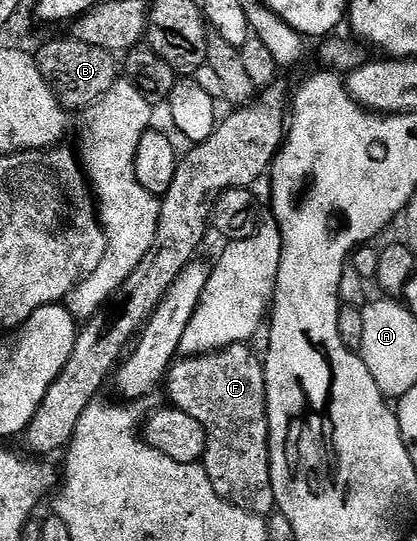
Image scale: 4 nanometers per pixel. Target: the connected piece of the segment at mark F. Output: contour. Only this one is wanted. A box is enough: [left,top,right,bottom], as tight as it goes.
[165,343,276,515]

